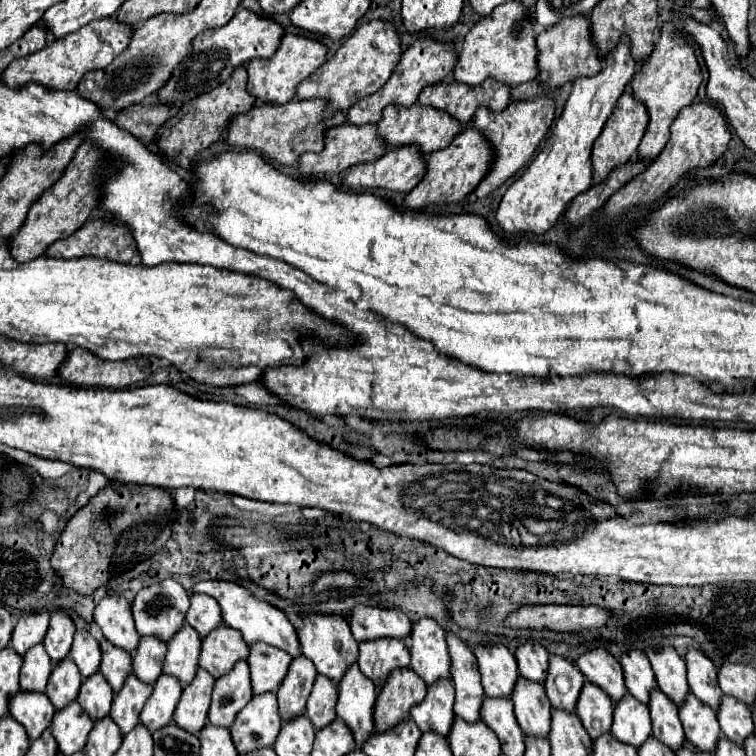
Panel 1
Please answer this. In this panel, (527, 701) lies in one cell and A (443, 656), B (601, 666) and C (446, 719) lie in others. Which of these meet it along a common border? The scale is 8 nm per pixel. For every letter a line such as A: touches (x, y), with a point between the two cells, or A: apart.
A: apart
B: apart
C: apart

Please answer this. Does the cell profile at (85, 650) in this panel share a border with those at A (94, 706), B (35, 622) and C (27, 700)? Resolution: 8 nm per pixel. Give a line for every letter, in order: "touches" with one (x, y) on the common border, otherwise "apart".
A: touches (90, 674)
B: apart
C: apart

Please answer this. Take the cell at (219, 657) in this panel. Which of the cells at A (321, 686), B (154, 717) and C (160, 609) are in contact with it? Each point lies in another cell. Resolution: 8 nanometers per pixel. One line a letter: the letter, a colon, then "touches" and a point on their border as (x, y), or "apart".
A: apart
B: apart
C: apart

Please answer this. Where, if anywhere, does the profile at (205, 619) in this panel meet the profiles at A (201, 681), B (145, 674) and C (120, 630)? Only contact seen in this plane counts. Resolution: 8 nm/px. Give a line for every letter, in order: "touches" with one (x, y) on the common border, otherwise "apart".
A: apart
B: apart
C: apart

